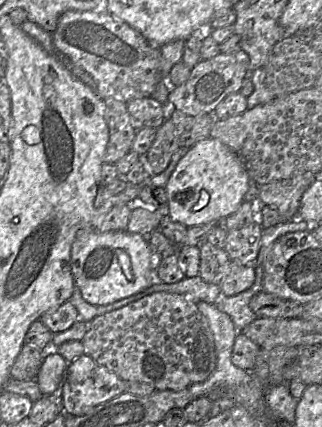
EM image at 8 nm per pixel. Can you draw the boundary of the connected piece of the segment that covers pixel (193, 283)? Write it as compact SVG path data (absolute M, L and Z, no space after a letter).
M200 276L184 277L182 280L172 284L155 283L144 291L144 297L156 292L168 292L183 295L194 303L206 302L214 304L222 294L219 285L205 282Z

